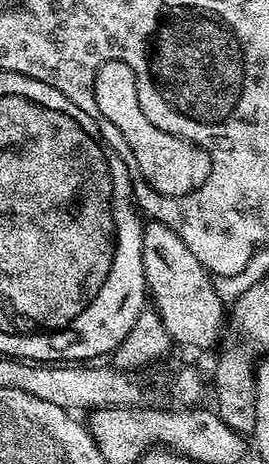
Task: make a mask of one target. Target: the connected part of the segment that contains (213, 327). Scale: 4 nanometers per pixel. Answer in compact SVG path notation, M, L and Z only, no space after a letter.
M148 220L143 226L143 270L150 300L161 315L172 342L209 348L225 329L225 307L223 311L223 301L215 290L216 282L197 255L159 221Z

